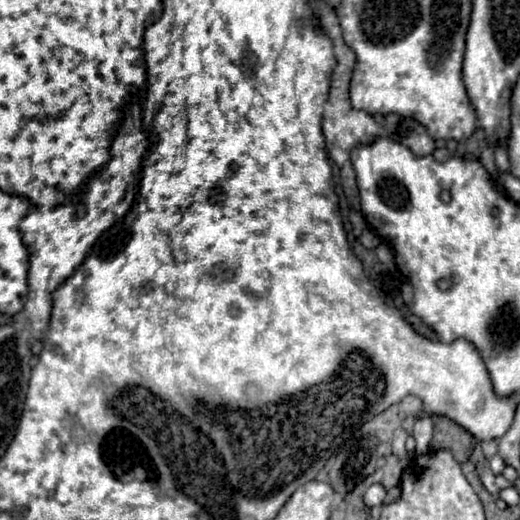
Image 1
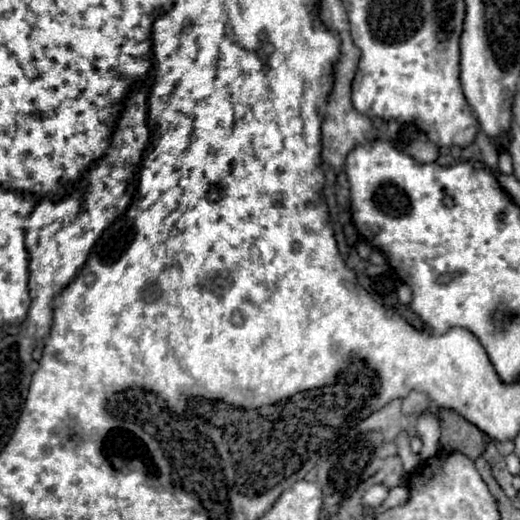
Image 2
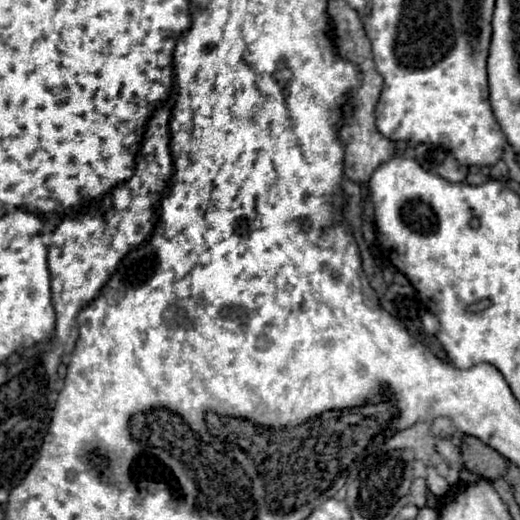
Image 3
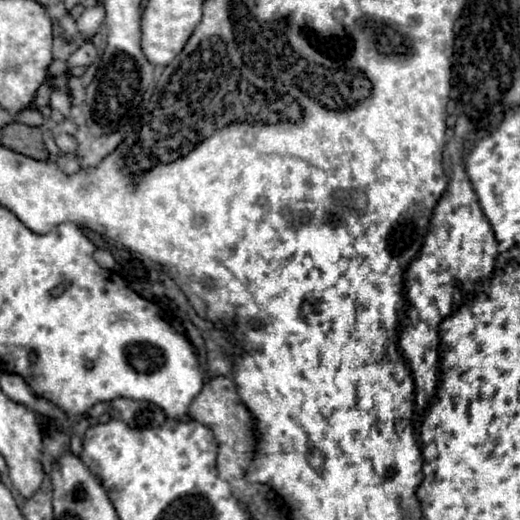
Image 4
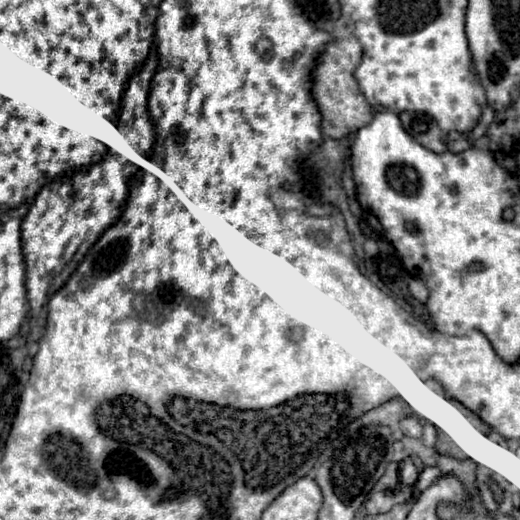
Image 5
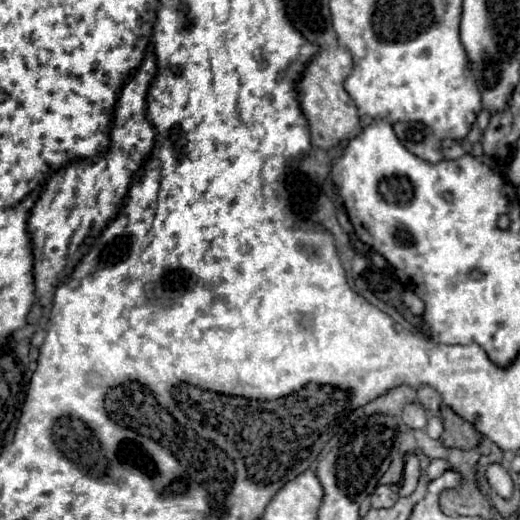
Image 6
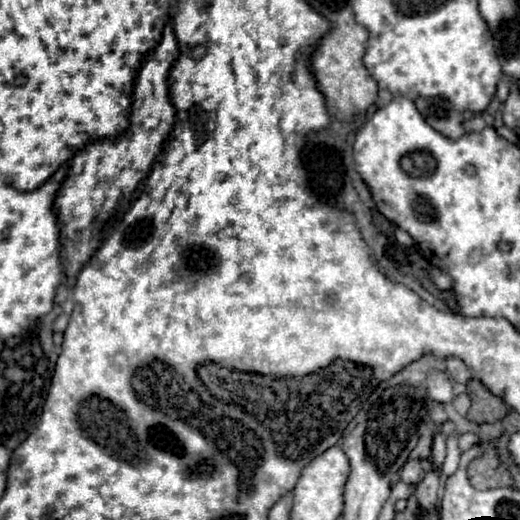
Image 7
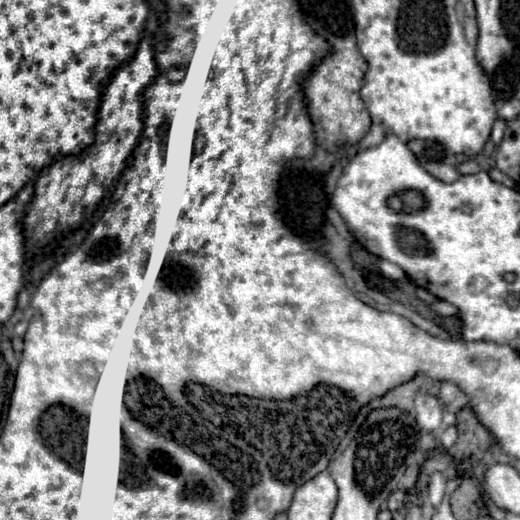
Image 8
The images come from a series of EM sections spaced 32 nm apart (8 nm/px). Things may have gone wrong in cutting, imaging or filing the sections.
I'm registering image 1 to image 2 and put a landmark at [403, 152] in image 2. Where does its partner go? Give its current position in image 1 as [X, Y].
[403, 145]

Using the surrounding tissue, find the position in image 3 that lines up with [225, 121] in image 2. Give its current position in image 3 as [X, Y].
[247, 150]

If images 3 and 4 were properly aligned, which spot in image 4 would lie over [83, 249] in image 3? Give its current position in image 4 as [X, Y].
[462, 246]

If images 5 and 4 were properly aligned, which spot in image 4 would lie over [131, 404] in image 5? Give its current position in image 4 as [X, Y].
[339, 104]

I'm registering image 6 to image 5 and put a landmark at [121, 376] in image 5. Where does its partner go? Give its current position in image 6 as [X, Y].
[130, 362]

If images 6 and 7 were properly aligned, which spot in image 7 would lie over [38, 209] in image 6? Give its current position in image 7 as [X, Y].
[60, 192]

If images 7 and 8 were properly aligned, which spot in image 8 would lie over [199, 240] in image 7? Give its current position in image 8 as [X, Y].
[178, 256]

